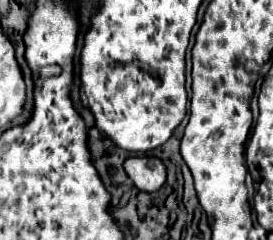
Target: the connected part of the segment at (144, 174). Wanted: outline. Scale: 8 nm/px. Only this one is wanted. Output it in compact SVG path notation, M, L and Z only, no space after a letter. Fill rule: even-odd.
M129 157L123 167L139 191L153 193L165 183L165 165L157 157Z

